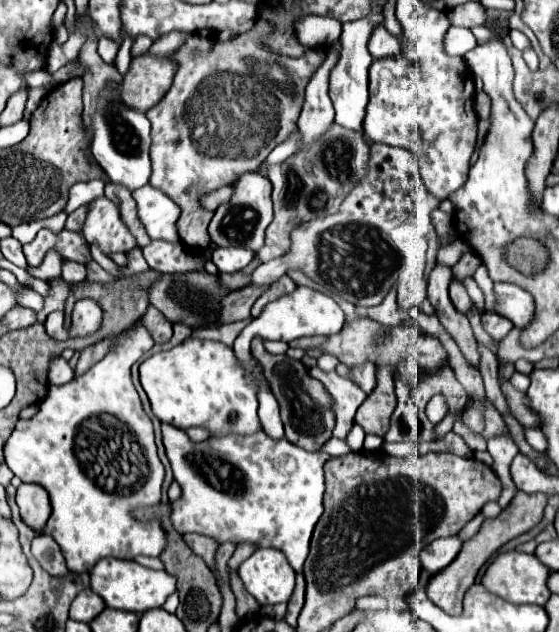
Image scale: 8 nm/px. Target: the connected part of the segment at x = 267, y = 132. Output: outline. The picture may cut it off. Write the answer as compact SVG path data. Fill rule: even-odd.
M258 19L250 31L228 41L204 37L198 33L188 35L184 47L180 47L172 55L178 65L172 89L162 97L158 105L154 105L146 113L152 123L150 185L164 191L182 209L182 215L178 219L178 235L190 247L206 249L208 245L212 245L212 241L208 239L208 223L214 213L204 209L202 197L224 185L234 185L236 179L248 171L258 171L268 153L276 145L284 143L284 139L288 139L294 131L298 131L296 123L304 105L304 89L308 85L308 79L324 61L324 51L306 49L302 57L286 57L274 53L262 43L264 37L272 35L274 29L276 27L266 19Z

